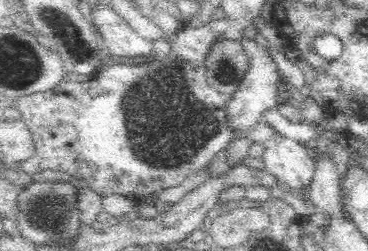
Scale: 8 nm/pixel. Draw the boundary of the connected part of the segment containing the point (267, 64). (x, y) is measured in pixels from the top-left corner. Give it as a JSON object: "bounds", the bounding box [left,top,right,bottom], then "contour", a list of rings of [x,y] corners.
{"bounds":[228,38,283,135],"contour":[[[247,38],[242,39],[241,47],[248,57],[249,65],[243,75],[240,87],[238,87],[238,93],[228,102],[228,116],[230,116],[230,124],[234,128],[242,128],[245,135],[257,124],[264,111],[277,109],[280,104],[278,91],[282,89],[283,80],[274,59],[272,59],[273,49],[264,47],[264,44],[257,43],[255,39]]]}

